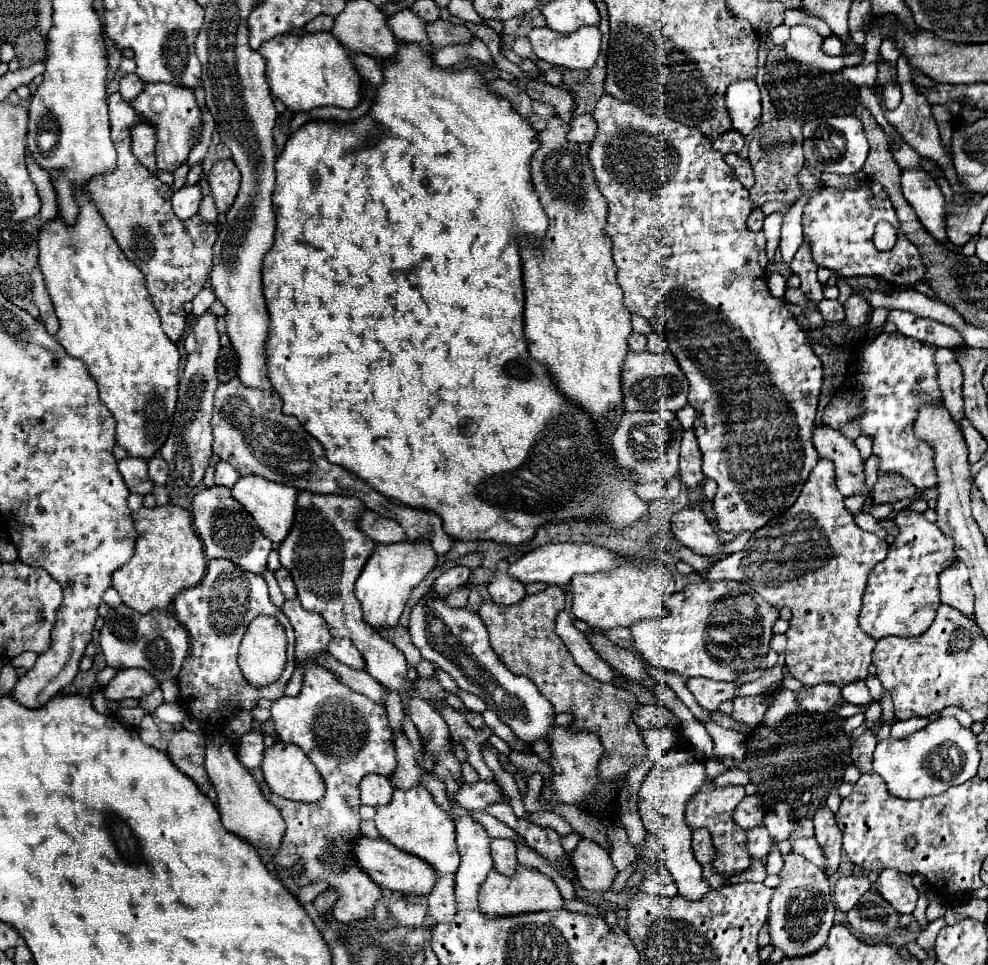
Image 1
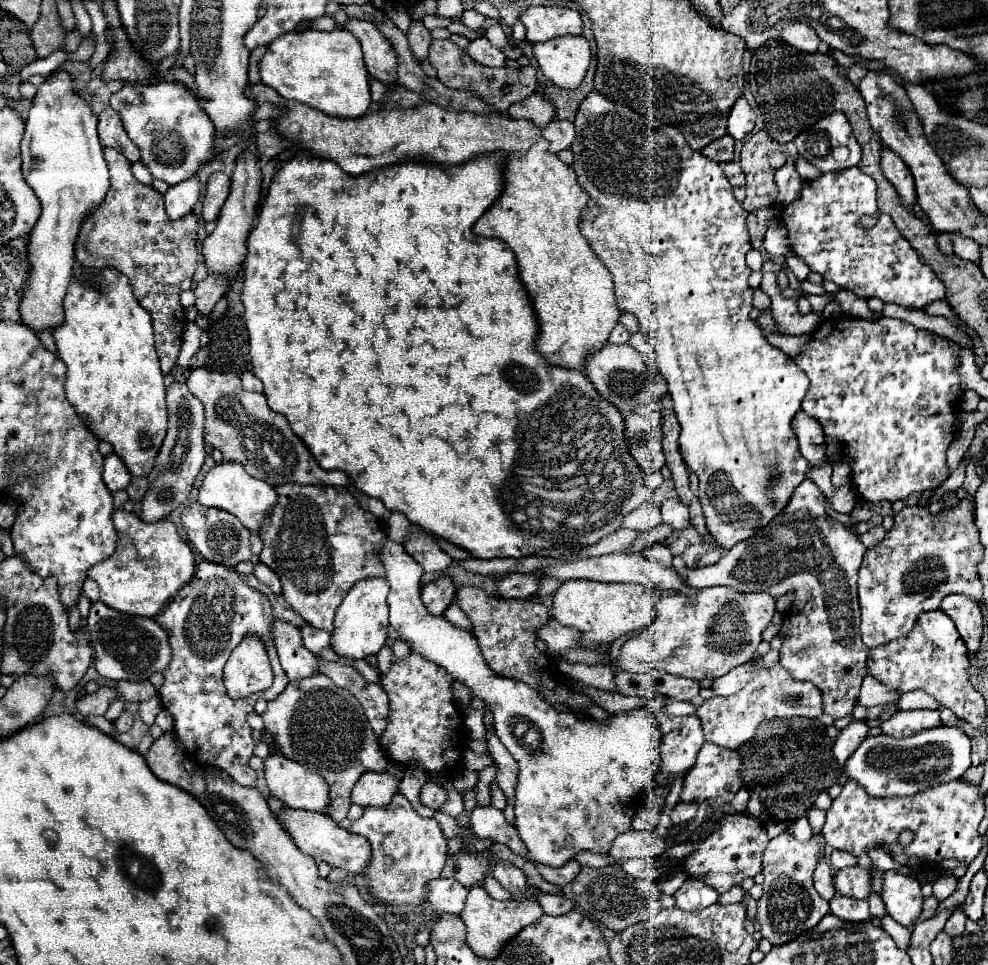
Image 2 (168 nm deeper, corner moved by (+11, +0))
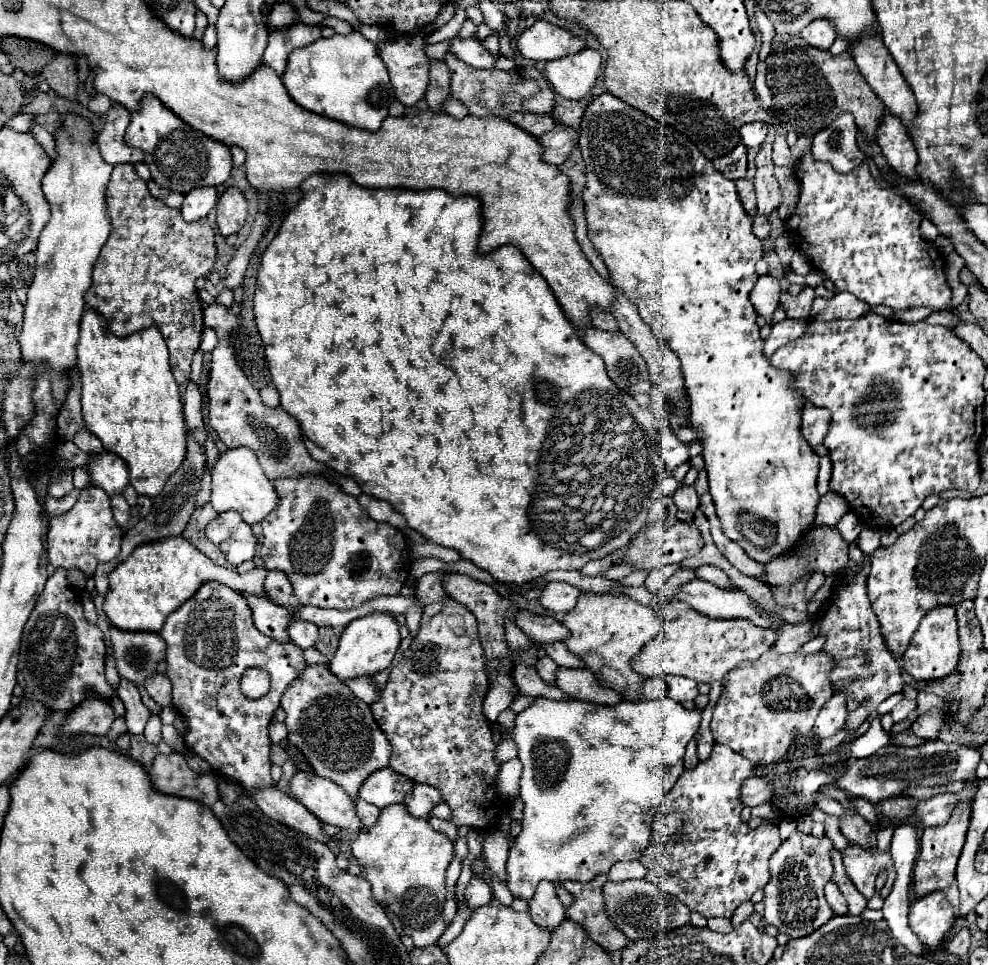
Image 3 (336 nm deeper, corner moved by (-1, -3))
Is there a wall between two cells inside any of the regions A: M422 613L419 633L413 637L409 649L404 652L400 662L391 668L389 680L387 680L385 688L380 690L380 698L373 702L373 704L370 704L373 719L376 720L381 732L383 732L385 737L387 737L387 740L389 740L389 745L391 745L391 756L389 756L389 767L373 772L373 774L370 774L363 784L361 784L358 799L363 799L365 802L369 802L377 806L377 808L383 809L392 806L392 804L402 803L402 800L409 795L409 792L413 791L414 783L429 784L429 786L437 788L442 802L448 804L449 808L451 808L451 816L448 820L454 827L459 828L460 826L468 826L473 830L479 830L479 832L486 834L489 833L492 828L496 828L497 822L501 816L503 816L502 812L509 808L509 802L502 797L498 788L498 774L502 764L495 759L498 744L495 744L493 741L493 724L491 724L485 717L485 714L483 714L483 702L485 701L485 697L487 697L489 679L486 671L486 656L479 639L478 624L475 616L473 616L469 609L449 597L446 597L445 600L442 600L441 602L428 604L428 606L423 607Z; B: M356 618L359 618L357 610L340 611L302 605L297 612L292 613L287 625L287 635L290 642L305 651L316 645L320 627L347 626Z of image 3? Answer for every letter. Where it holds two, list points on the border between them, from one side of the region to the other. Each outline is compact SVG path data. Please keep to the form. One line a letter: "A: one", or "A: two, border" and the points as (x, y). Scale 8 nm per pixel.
A: two, border (389, 767), (406, 776), (413, 783)
B: two, border (292, 617), (304, 618), (319, 627)

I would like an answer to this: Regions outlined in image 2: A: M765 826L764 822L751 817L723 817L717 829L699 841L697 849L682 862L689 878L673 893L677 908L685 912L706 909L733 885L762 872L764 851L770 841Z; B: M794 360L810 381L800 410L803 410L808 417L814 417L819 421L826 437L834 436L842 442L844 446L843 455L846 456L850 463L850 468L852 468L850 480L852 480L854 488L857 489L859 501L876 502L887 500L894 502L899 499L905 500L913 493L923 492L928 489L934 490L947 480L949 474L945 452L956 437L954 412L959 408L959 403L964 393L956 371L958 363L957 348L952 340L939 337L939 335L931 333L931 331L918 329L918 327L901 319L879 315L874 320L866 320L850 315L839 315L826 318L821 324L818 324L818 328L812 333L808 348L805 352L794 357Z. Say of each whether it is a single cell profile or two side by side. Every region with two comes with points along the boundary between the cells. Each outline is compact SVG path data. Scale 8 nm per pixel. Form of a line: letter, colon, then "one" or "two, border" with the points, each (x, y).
A: two, border (689, 878), (699, 879), (720, 893)
B: one

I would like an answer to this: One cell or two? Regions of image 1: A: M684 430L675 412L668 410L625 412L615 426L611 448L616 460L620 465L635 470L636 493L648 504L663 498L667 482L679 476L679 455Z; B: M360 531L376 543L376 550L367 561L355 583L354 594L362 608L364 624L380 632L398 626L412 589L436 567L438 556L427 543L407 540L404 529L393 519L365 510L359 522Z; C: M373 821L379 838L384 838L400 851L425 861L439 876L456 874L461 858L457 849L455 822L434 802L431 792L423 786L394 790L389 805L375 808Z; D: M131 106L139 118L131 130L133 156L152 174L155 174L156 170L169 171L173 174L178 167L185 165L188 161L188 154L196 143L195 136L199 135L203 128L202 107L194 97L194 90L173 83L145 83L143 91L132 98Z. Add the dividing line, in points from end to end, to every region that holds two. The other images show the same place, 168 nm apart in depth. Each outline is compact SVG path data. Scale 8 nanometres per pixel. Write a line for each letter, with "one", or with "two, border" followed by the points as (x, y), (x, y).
A: two, border (666, 482), (653, 480), (637, 484)
B: two, border (406, 540), (390, 544), (377, 544)
C: one
D: two, border (139, 120), (145, 121), (154, 132), (155, 165), (158, 169)

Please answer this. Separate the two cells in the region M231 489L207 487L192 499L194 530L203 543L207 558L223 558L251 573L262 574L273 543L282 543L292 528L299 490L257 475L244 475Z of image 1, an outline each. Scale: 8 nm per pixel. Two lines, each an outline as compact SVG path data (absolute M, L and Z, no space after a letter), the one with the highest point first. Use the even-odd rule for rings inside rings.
M244 475L230 489L232 497L250 513L258 530L272 543L282 543L292 528L296 514L296 498L299 490L292 486L281 485L257 475Z
M207 487L192 499L192 524L203 543L207 558L223 558L251 573L262 574L267 568L267 559L273 543L258 530L250 513L232 497L230 488Z

